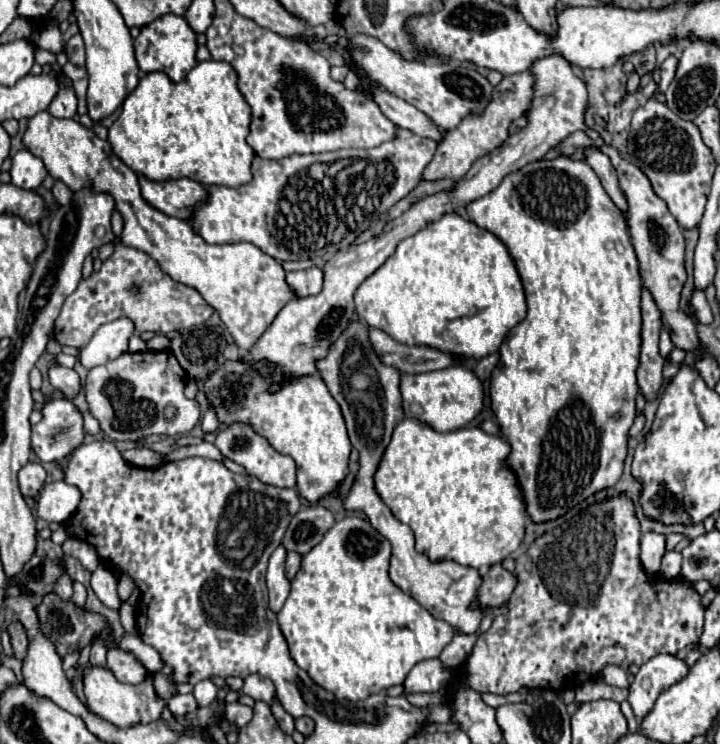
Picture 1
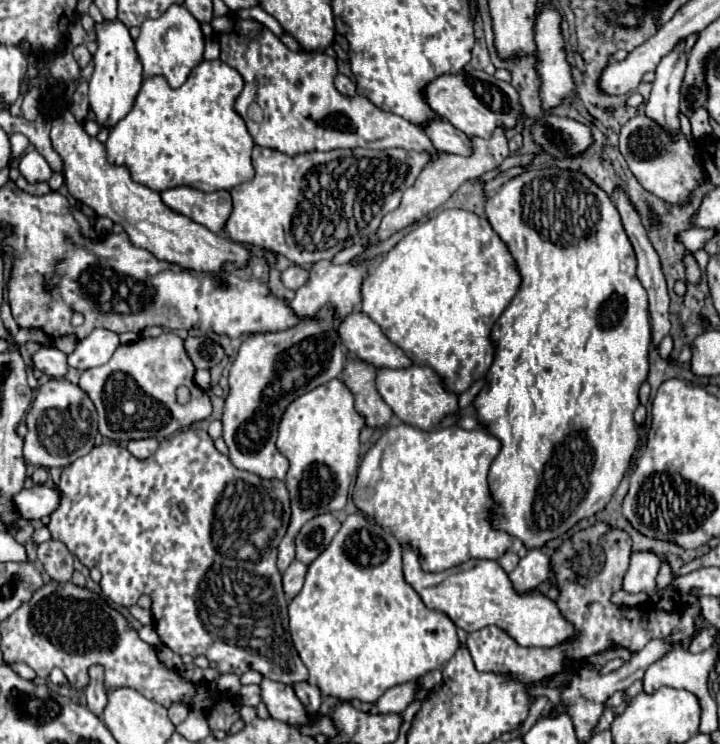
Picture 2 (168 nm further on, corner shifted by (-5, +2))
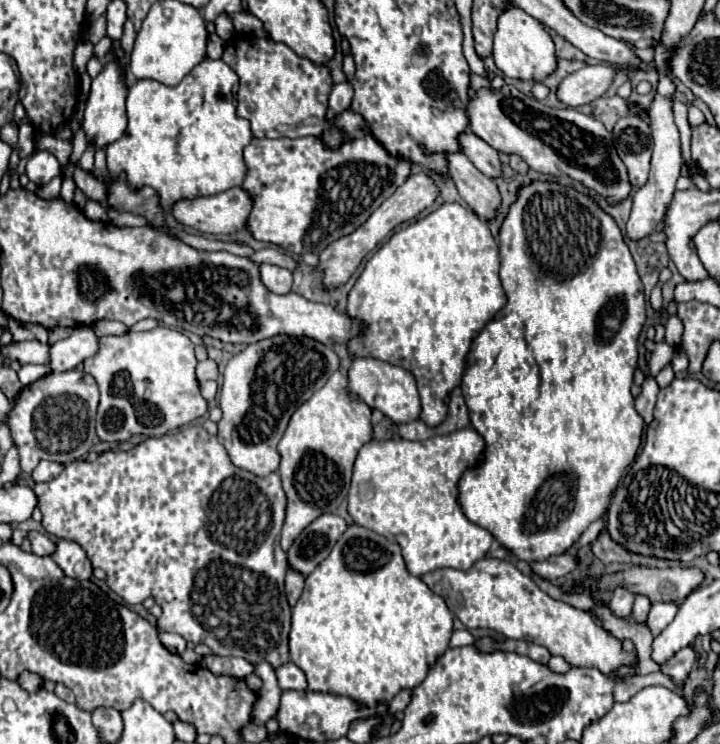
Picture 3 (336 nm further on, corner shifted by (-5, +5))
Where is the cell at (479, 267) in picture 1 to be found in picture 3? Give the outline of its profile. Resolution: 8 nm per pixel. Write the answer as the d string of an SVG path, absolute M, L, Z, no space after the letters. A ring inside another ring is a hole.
M444 203L442 207L438 207L436 211L432 211L430 215L426 215L424 219L418 219L414 223L410 223L408 227L396 231L390 241L386 245L382 245L374 257L366 263L362 275L358 277L358 281L354 283L350 295L348 295L348 315L350 317L358 317L362 321L368 323L368 333L366 333L366 339L354 339L348 343L348 349L352 351L354 357L376 357L376 359L382 359L386 363L392 363L392 365L400 365L404 367L406 371L410 371L414 377L416 377L416 385L418 385L418 393L420 393L420 399L422 399L422 415L420 419L428 425L428 427L436 427L440 425L446 415L448 415L448 406L445 404L444 399L462 383L462 377L464 377L464 371L466 371L466 359L468 359L468 353L470 353L470 347L472 347L472 341L476 339L476 335L484 329L484 325L504 307L506 303L506 293L502 289L502 283L500 283L500 277L498 277L498 269L500 269L500 257L498 257L498 245L486 225L486 221L482 221L474 211L458 205L458 203Z

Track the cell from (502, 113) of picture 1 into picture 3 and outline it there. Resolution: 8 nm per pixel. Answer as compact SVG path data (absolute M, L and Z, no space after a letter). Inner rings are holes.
M420 171L416 175L410 175L408 181L404 185L400 185L392 197L388 197L372 215L370 219L360 225L352 235L346 235L344 239L338 239L336 243L330 243L322 253L320 253L320 267L324 269L324 283L328 287L338 287L342 283L346 283L350 279L350 275L356 271L356 267L362 263L362 259L378 247L378 243L382 239L386 239L390 235L390 231L394 227L398 227L400 223L406 223L414 217L418 217L424 209L428 209L436 197L440 195L440 187L434 183L434 179L426 173Z

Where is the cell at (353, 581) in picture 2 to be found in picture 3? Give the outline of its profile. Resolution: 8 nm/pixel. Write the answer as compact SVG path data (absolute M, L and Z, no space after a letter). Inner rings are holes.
M352 523L332 553L306 577L304 593L292 609L290 659L306 673L310 691L346 695L374 707L378 701L390 701L400 689L416 687L428 675L428 667L448 649L454 631L452 621L444 599L432 595L420 577L406 571L396 543Z

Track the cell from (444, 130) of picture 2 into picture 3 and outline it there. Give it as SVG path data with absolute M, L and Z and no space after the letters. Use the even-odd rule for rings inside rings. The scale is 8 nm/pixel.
M472 131L460 133L458 143L460 151L474 163L476 169L480 169L488 177L500 177L500 159L496 149L492 149L480 137L472 135Z

